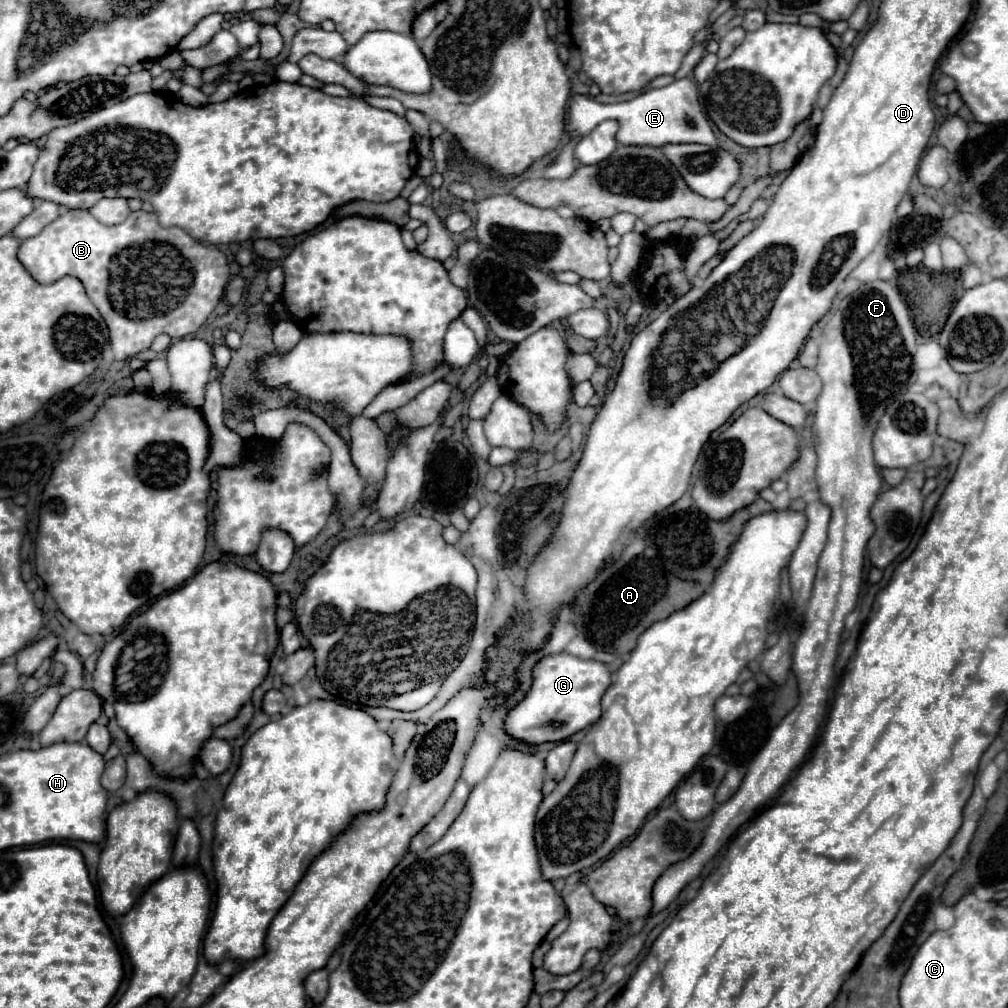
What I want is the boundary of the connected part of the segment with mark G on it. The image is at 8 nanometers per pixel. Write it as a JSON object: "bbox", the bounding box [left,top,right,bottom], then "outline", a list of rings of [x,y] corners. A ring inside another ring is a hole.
{"bbox":[506,653,612,745],"outline":[[[558,653],[558,655],[548,655],[544,657],[536,669],[534,669],[534,685],[530,693],[526,695],[524,701],[520,701],[506,717],[506,731],[532,745],[540,745],[546,741],[564,741],[570,735],[578,733],[580,729],[586,729],[588,725],[596,723],[600,719],[600,699],[604,691],[612,685],[612,675],[608,667],[600,661],[586,661],[580,657],[574,657],[570,653]]]}

